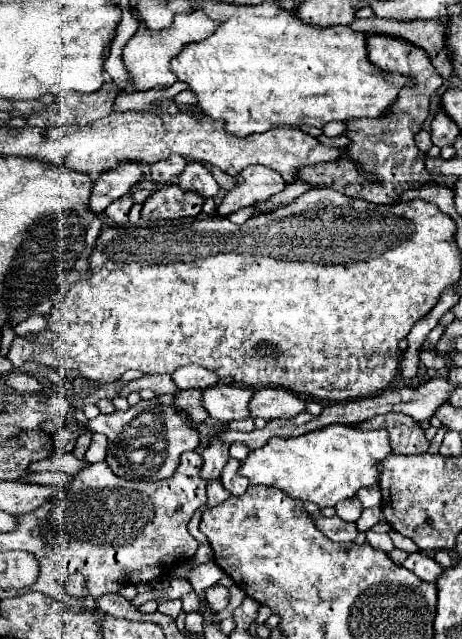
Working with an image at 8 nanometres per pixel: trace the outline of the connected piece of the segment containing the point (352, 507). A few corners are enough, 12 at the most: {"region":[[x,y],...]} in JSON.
{"region":[[348,498],[336,506],[342,520],[356,522],[362,514],[362,502]]}

